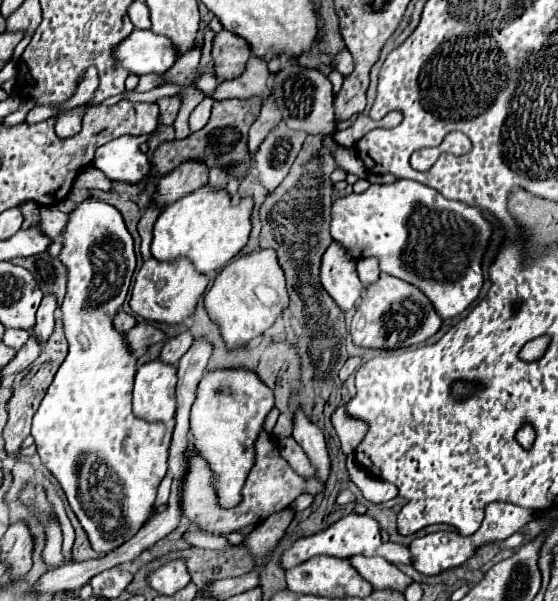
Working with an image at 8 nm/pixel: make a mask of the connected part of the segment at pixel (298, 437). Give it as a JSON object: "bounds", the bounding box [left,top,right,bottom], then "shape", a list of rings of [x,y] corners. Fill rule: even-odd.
{"bounds":[292,410,330,484],"shape":[[[298,410],[294,416],[294,434],[292,436],[302,446],[310,464],[314,466],[314,470],[316,470],[314,478],[320,478],[320,482],[326,484],[326,480],[330,478],[330,456],[326,450],[322,430],[316,428],[312,422],[308,422],[308,418]]]}

